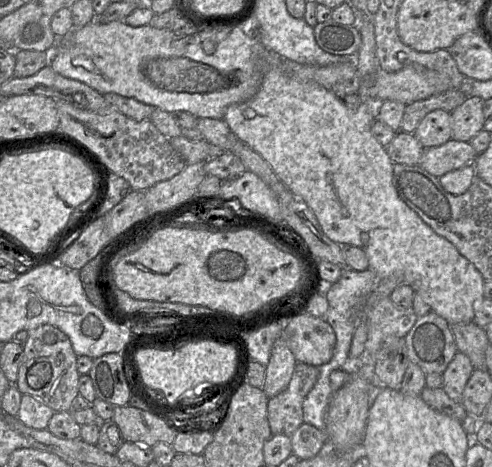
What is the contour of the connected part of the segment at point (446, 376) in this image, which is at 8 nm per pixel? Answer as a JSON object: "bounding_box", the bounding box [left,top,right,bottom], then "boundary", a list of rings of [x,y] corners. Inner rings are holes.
{"bounding_box":[442,351,474,403],"boundary":[[[457,351],[453,359],[442,373],[442,388],[450,399],[461,403],[463,390],[469,380],[474,367],[467,355]]]}

